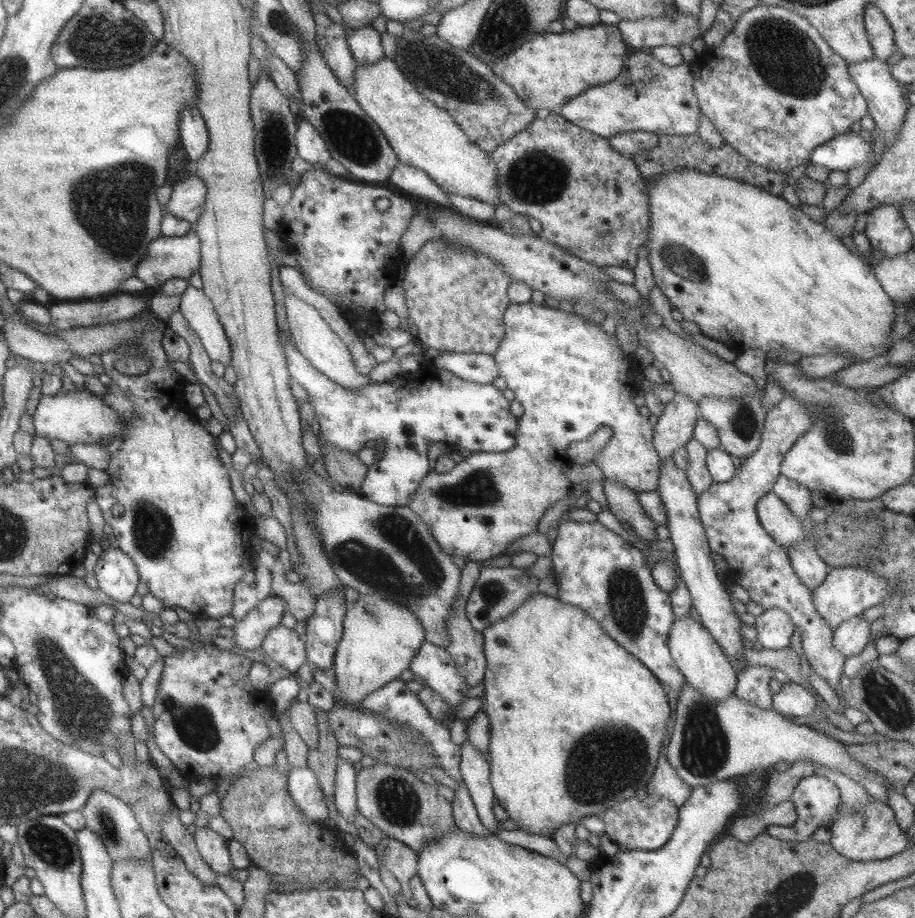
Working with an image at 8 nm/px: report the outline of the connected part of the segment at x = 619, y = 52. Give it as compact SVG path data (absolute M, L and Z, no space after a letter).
M600 23L593 27L578 27L574 31L565 31L561 34L554 32L541 33L540 36L532 38L530 42L523 43L512 54L500 57L489 66L498 78L507 82L516 94L525 100L524 105L536 111L537 115L557 112L564 104L570 102L571 98L582 94L592 86L612 82L624 68L626 63L626 45L619 27Z

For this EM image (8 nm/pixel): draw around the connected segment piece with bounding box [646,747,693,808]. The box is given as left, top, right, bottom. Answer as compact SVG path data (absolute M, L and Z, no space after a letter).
M663 747L655 773L647 784L646 790L648 794L657 794L671 800L676 808L680 808L692 794L693 787L675 773L664 750Z

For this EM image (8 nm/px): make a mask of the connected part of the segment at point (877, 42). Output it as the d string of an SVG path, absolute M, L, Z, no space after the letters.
M870 2L864 12L864 23L867 36L874 52L874 59L888 61L897 46L892 26L884 18L884 14Z

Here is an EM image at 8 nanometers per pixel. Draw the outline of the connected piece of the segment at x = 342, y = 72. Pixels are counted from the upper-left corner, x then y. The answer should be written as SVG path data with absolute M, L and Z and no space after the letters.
M332 22L330 27L326 27L322 40L326 42L324 49L322 49L322 54L330 70L352 92L353 82L355 82L355 72L359 64L350 52L344 28L340 24Z

